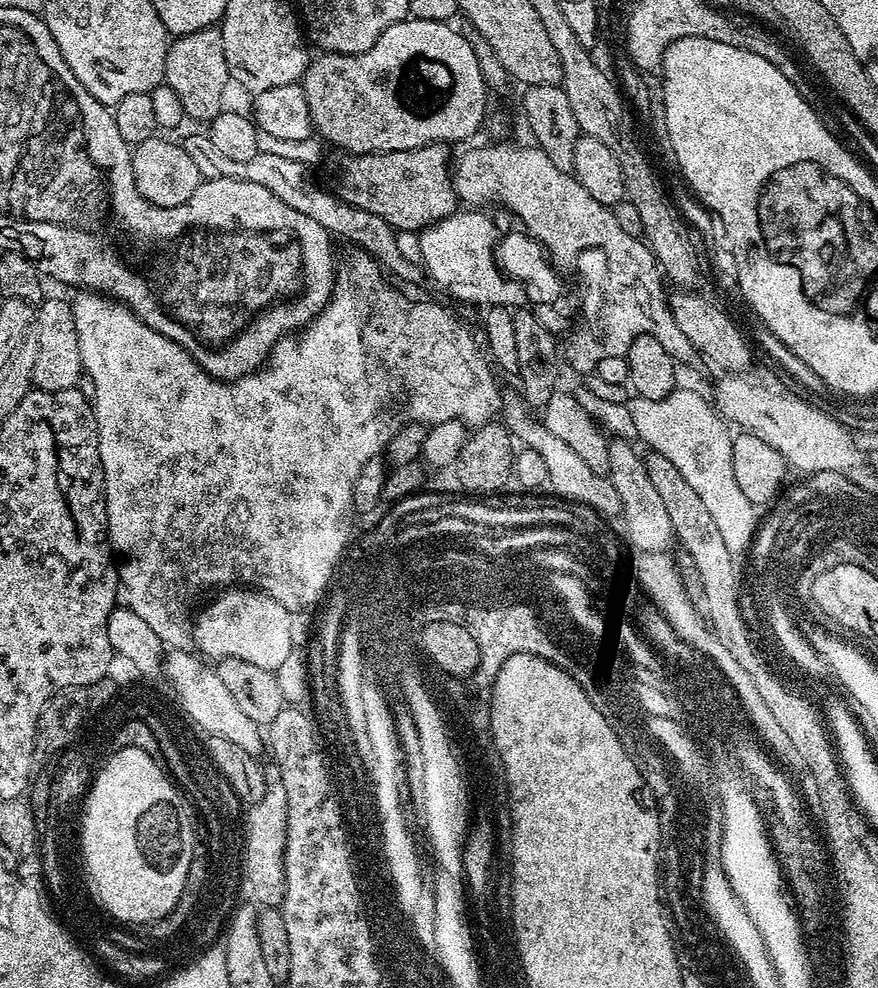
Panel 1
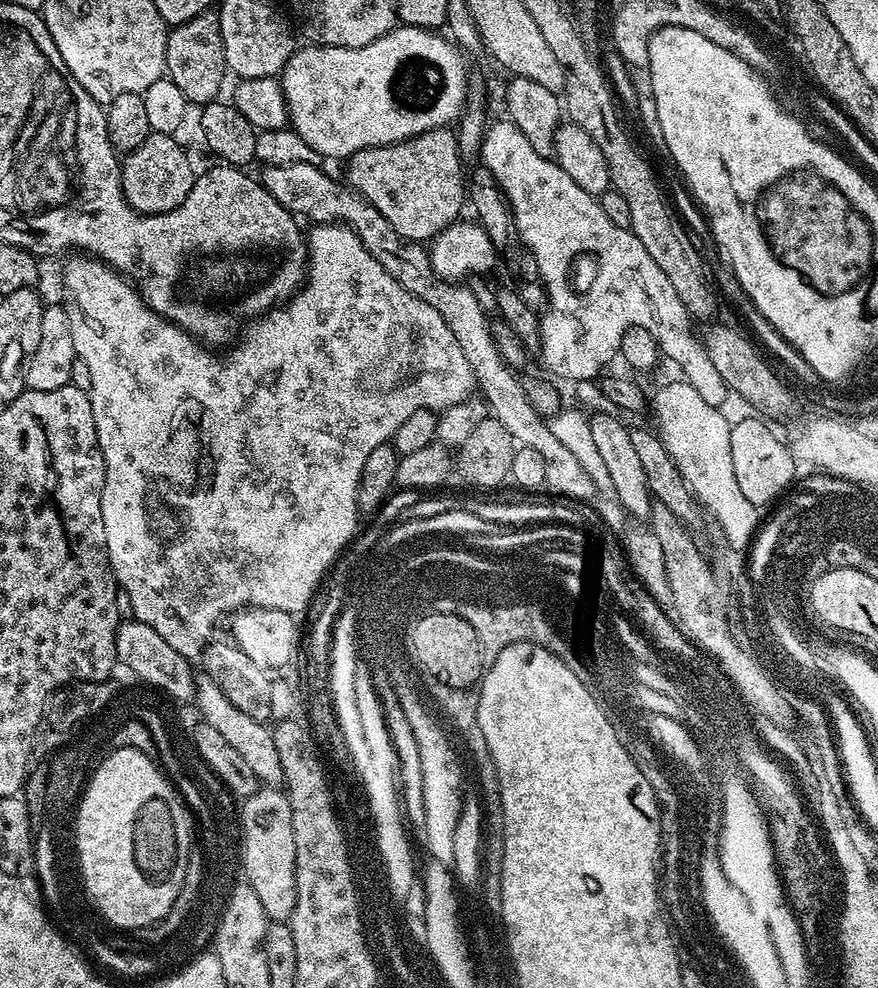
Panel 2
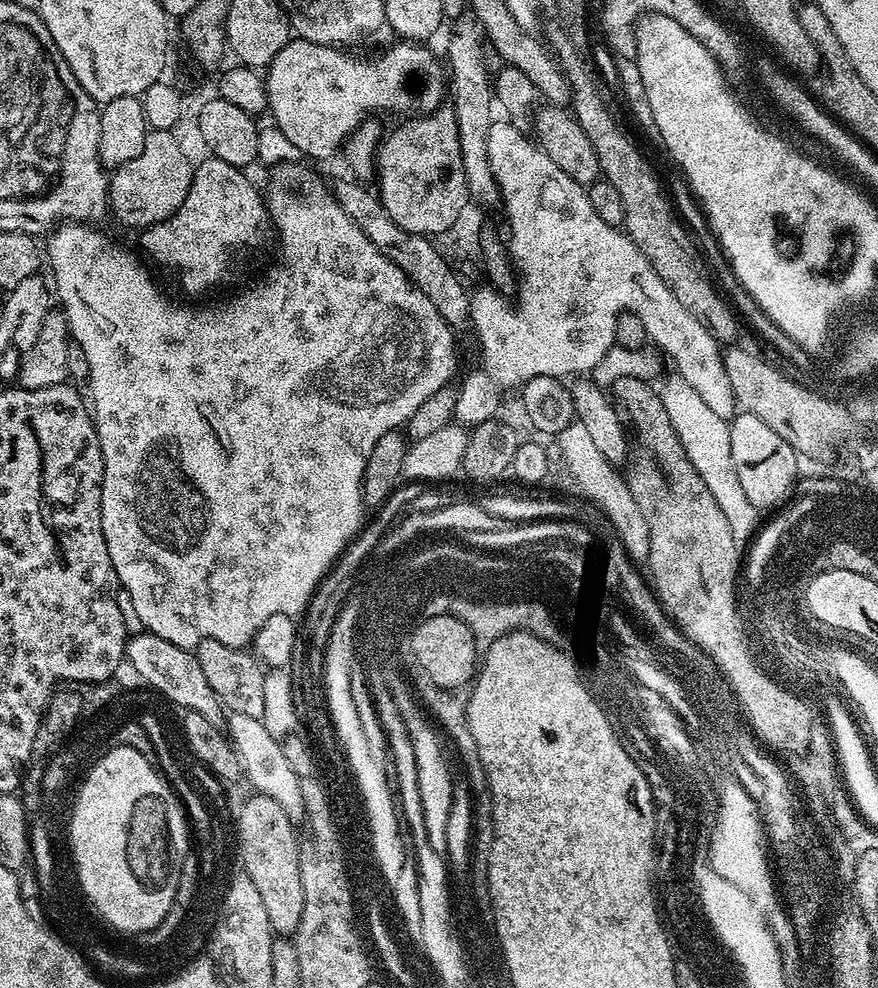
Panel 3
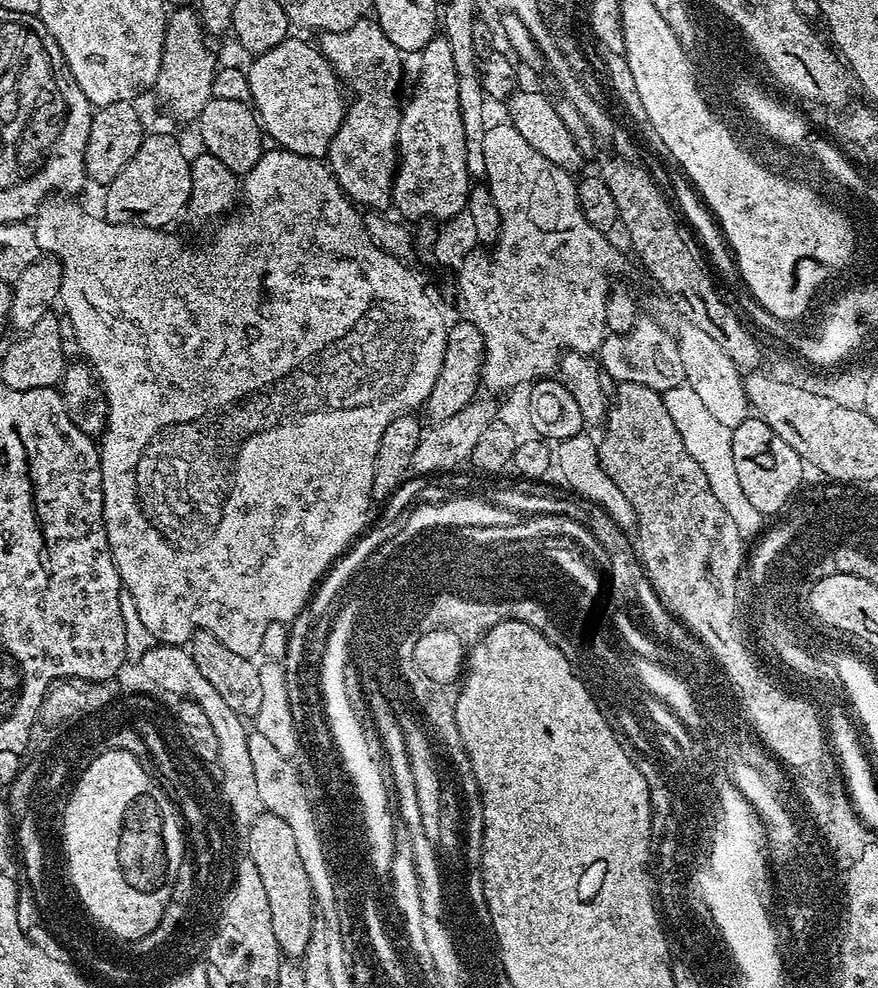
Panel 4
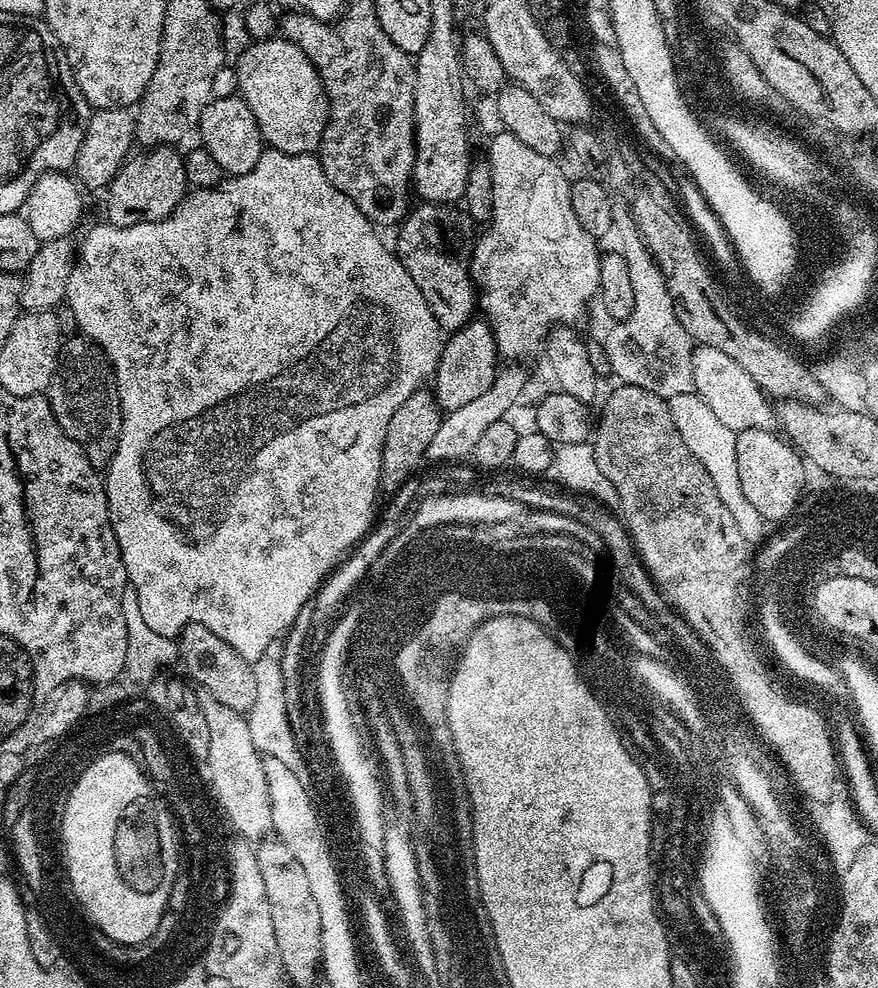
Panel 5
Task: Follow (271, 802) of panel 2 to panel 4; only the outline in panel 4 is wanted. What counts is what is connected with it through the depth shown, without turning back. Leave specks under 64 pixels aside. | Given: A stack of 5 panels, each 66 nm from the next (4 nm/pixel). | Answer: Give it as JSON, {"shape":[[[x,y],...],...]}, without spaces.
{"shape":[[[261,811],[260,815],[247,825],[246,832],[247,859],[252,860],[254,866],[258,866],[258,875],[262,878],[266,899],[270,902],[270,930],[274,930],[274,938],[285,957],[303,957],[313,943],[312,923],[316,916],[318,917],[318,909],[316,899],[312,897],[310,878],[306,878],[306,866],[302,866],[298,845],[294,842],[294,833],[282,818],[266,811]]]}

